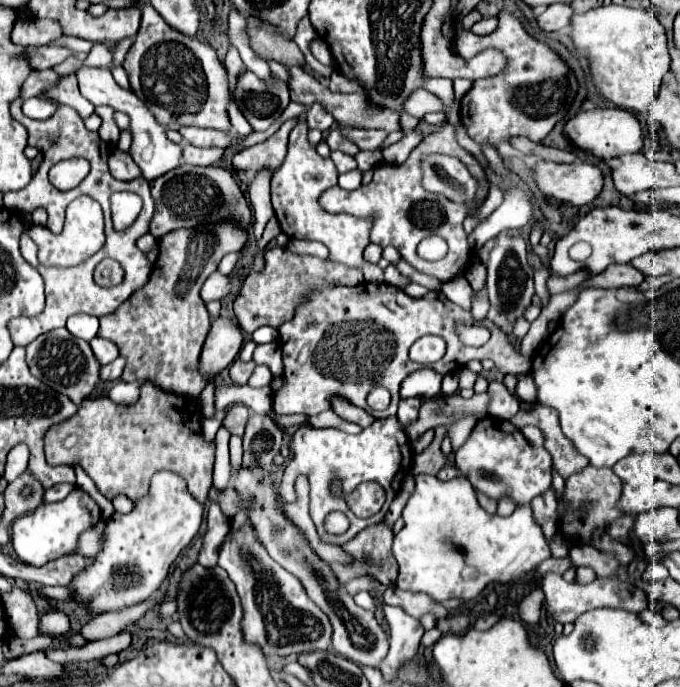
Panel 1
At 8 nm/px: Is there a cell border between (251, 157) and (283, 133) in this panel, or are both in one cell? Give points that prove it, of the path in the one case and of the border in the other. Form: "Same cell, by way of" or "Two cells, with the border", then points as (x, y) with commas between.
Same cell, by way of (268, 149)

